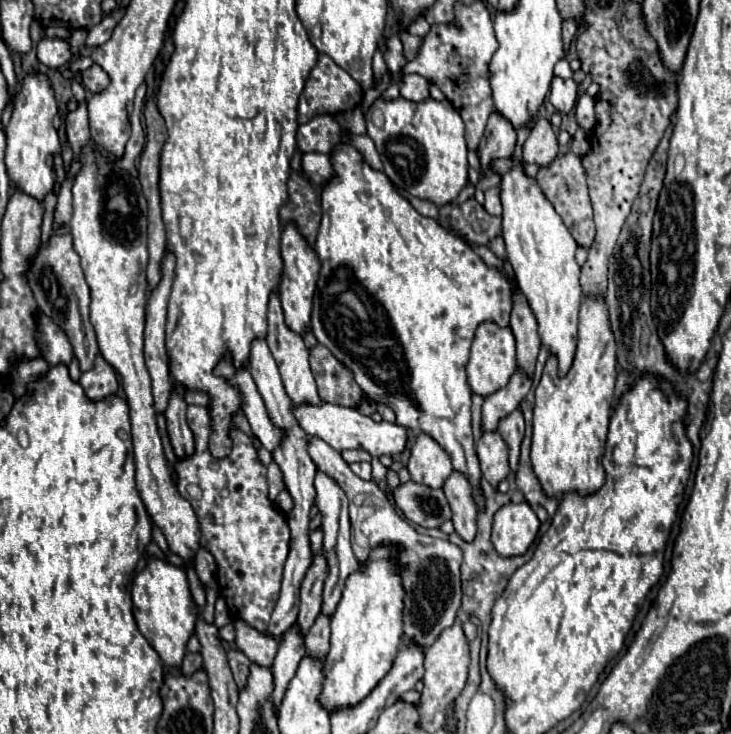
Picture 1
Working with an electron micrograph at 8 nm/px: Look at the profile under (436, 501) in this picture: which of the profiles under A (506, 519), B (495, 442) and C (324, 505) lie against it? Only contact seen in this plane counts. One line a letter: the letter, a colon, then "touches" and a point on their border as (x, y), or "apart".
A: apart
B: apart
C: apart

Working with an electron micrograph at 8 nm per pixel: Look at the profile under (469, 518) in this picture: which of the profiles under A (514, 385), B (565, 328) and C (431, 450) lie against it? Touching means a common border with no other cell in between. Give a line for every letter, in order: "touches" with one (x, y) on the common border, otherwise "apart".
A: apart
B: apart
C: touches (447, 479)

